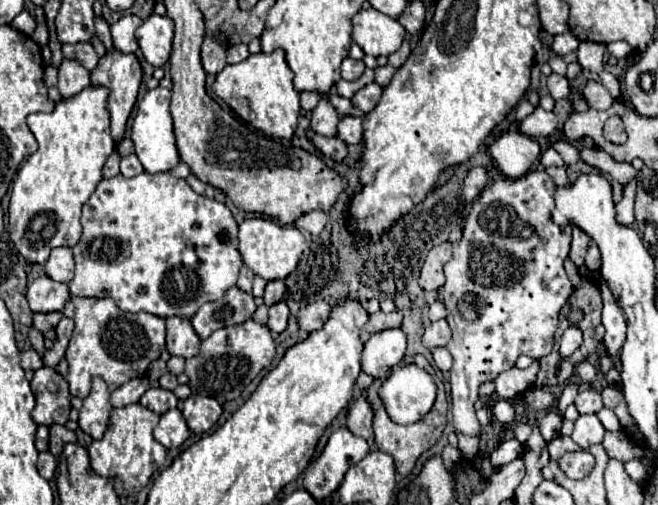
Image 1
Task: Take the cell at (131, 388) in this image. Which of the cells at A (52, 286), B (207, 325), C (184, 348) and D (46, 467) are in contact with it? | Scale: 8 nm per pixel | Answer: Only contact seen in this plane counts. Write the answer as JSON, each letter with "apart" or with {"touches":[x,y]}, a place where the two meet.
{"A":"apart","B":"apart","C":"apart","D":"apart"}

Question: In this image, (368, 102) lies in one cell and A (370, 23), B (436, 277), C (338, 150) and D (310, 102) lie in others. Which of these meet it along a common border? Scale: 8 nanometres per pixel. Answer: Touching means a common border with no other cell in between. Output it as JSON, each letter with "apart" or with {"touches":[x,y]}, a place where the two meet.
{"A":"apart","B":"apart","C":"apart","D":"apart"}

